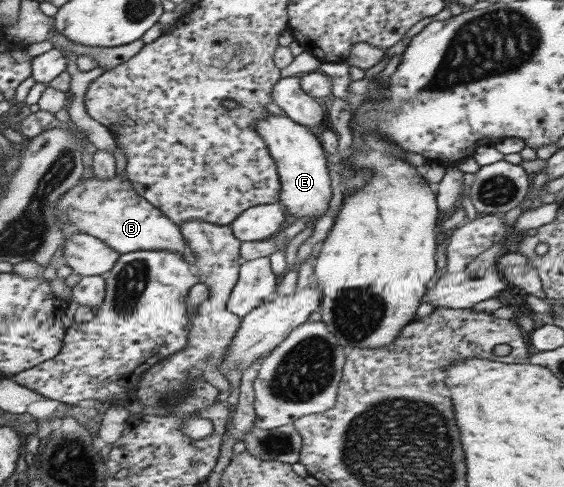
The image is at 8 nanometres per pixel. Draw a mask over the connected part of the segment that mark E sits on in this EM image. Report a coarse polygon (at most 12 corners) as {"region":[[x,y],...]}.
{"region":[[286,115],[256,130],[269,144],[296,218],[322,217],[331,195],[320,137]]}

